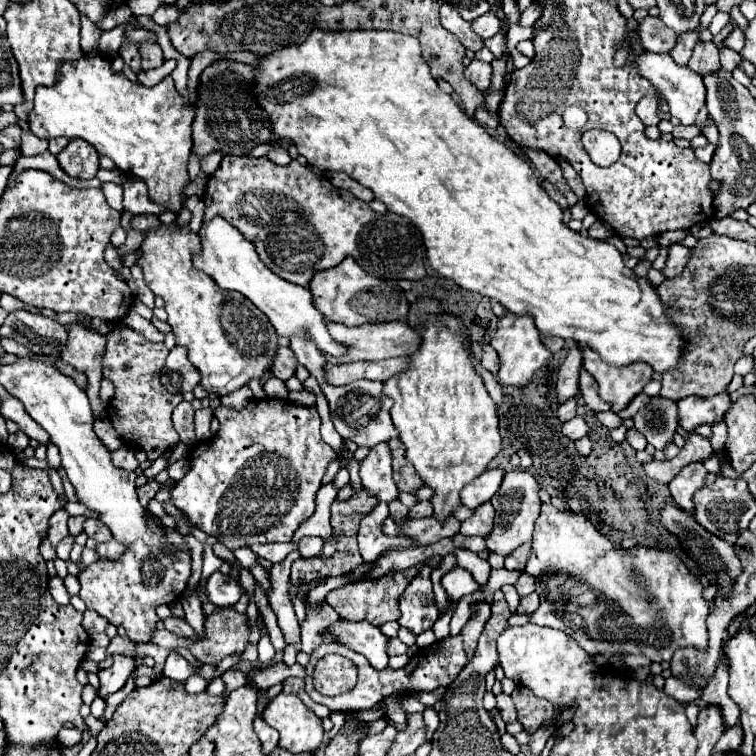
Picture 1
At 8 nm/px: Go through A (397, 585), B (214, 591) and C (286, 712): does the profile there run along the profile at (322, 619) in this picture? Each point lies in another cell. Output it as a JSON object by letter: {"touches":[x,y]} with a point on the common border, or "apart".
{"A":{"touches":[334,609]},"B":"apart","C":"apart"}

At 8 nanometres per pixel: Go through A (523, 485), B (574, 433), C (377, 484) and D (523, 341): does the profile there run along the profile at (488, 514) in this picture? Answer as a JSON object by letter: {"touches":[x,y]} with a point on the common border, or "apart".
{"A":{"touches":[494,519]},"B":"apart","C":"apart","D":"apart"}

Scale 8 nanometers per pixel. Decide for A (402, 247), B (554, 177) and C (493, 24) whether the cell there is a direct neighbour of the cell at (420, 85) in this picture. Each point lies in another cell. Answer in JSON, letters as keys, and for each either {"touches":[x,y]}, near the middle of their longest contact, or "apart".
{"A":{"touches":[417,228]},"B":{"touches":[531,165]},"C":"apart"}

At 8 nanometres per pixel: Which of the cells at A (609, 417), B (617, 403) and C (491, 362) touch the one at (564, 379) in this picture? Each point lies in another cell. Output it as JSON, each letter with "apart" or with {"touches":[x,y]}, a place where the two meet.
{"A":"apart","B":{"touches":[582,359]},"C":"apart"}

